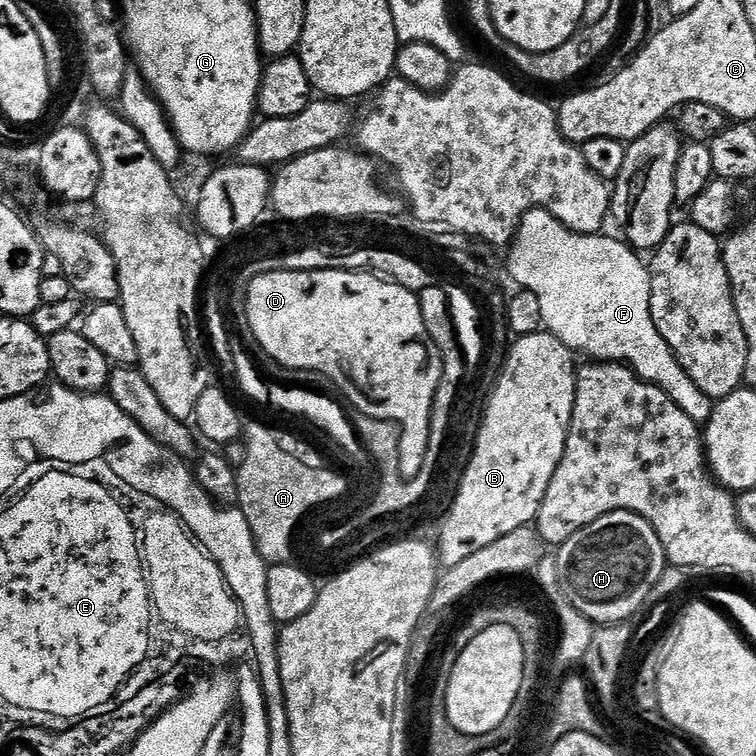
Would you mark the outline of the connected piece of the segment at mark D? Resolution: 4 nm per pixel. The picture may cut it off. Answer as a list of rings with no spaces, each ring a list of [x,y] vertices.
[[[327,268],[321,272],[270,272],[255,278],[249,285],[248,318],[253,341],[260,343],[259,351],[270,360],[276,360],[285,368],[302,371],[317,371],[332,384],[338,385],[340,395],[357,412],[370,418],[402,422],[413,428],[420,436],[428,429],[430,410],[434,406],[434,398],[438,394],[438,386],[442,378],[442,362],[430,334],[426,334],[426,322],[422,322],[420,297],[415,292],[406,290],[401,284],[392,283],[391,279],[381,278],[368,270],[349,272],[342,268]]]

